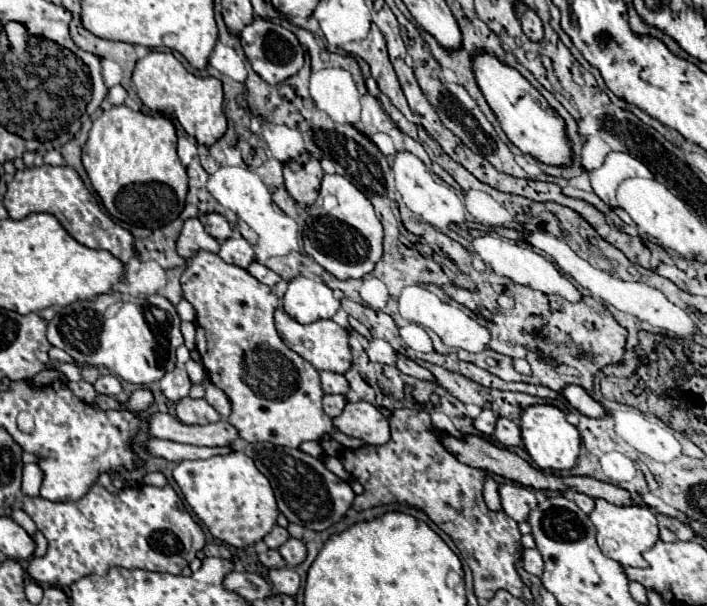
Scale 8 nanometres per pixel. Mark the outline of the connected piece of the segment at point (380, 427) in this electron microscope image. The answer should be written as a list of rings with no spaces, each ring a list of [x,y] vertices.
[[[368,401],[346,403],[342,415],[334,417],[334,427],[348,437],[366,441],[368,445],[384,445],[390,441],[388,419]]]

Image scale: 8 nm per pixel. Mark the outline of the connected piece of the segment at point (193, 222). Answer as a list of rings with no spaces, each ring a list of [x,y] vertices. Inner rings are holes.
[[[186,219],[184,227],[180,231],[180,237],[178,237],[178,255],[184,259],[190,259],[202,249],[210,251],[210,253],[218,253],[220,245],[212,235],[208,235],[204,231],[204,227],[198,219]]]

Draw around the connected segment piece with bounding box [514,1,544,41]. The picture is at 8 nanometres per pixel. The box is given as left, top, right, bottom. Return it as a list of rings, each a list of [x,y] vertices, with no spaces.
[[[516,1],[514,3],[516,13],[522,15],[522,31],[532,39],[532,41],[540,41],[544,31],[542,31],[542,21],[540,17],[524,3],[524,1]]]

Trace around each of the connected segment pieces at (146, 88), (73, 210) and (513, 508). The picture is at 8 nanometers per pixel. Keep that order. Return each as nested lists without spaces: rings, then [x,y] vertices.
[[[148,53],[144,59],[138,59],[132,75],[134,87],[142,103],[166,117],[176,117],[184,131],[192,135],[200,145],[214,145],[224,137],[228,129],[226,113],[222,113],[222,81],[216,77],[196,77],[184,69],[184,65],[172,53]]]
[[[42,165],[42,167],[30,167],[30,169],[16,171],[14,181],[8,185],[8,191],[2,203],[8,209],[8,213],[36,213],[36,211],[62,213],[64,219],[68,221],[68,233],[74,235],[78,243],[90,249],[106,249],[114,257],[118,257],[124,265],[128,265],[130,259],[136,257],[134,235],[126,231],[124,227],[116,225],[110,217],[106,217],[96,197],[90,195],[86,185],[82,183],[78,171],[68,165],[62,165],[62,167]]]
[[[516,483],[500,485],[500,499],[502,499],[502,509],[506,511],[506,515],[518,523],[526,521],[528,513],[538,505],[534,493]]]

